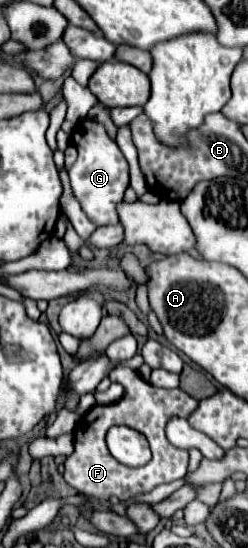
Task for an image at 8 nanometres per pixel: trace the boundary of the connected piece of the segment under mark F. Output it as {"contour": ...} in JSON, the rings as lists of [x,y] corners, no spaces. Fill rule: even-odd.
{"contour":[[[117,366],[109,372],[109,380],[117,382],[123,386],[123,398],[117,400],[115,404],[109,406],[97,406],[91,408],[87,414],[83,414],[75,426],[75,452],[67,456],[65,460],[65,482],[73,486],[79,494],[93,496],[99,500],[109,500],[111,496],[119,500],[131,500],[139,494],[151,492],[155,486],[173,482],[177,478],[183,478],[187,474],[187,464],[189,464],[189,450],[175,448],[165,434],[165,426],[171,418],[189,418],[199,402],[183,392],[181,388],[175,390],[165,390],[165,388],[155,388],[149,384],[141,374],[129,366]],[[115,424],[125,424],[143,436],[147,436],[147,442],[151,446],[153,458],[141,466],[141,468],[127,468],[119,464],[107,450],[105,444],[105,434],[111,426]]]}

